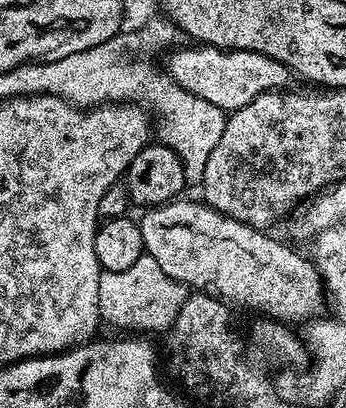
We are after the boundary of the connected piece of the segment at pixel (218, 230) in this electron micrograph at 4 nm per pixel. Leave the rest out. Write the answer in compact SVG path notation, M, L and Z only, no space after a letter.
M178 197L172 203L165 203L161 207L151 207L144 212L145 215L139 219L139 224L142 231L143 245L145 246L144 254L155 258L156 264L167 273L168 277L173 278L176 282L184 284L185 287L192 289L194 292L203 295L212 295L226 304L234 305L238 303L241 307L251 307L255 311L263 311L265 316L280 321L285 325L293 325L289 323L304 324L306 321L312 321L322 314L323 308L327 303L327 296L325 293L325 282L322 281L321 275L317 272L317 267L304 254L301 255L293 247L288 247L285 243L280 243L277 239L272 239L269 233L266 233L260 227L252 227L251 225L243 225L239 221L229 219L223 213L219 213L214 207L209 206L204 201L196 203L193 199L185 199L186 197Z

